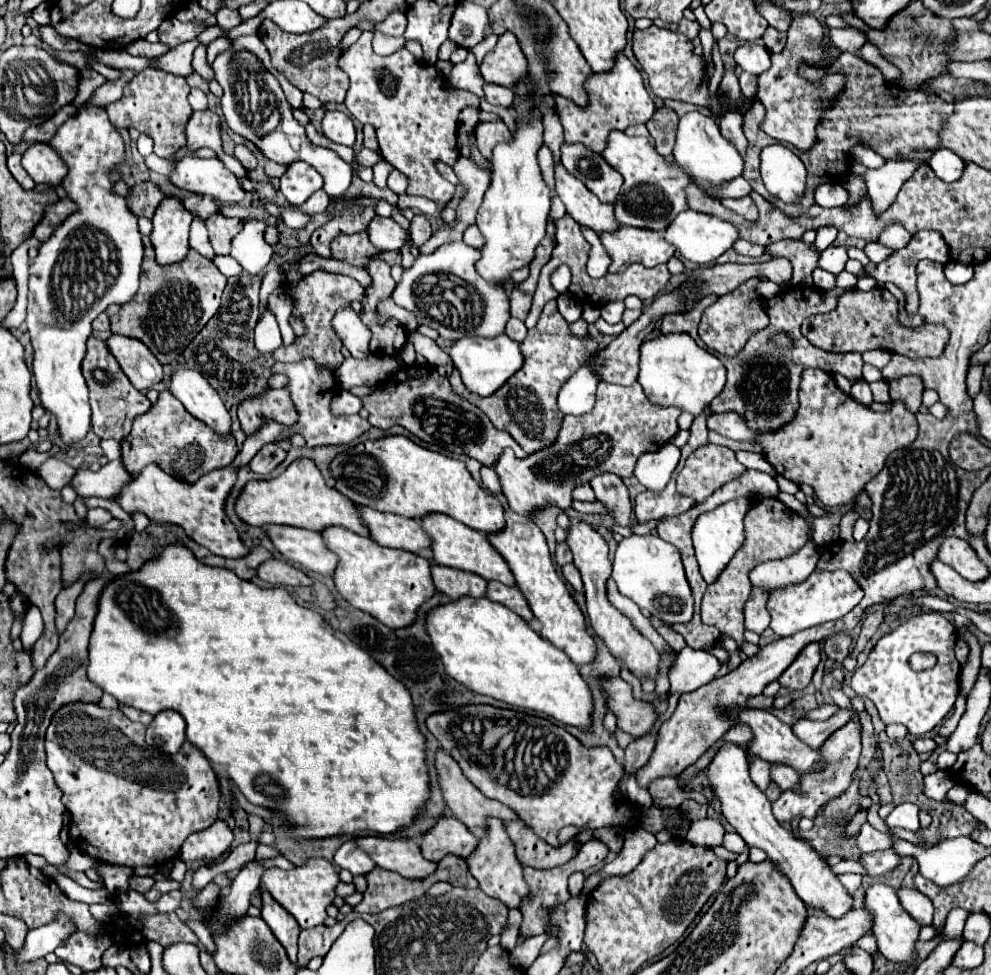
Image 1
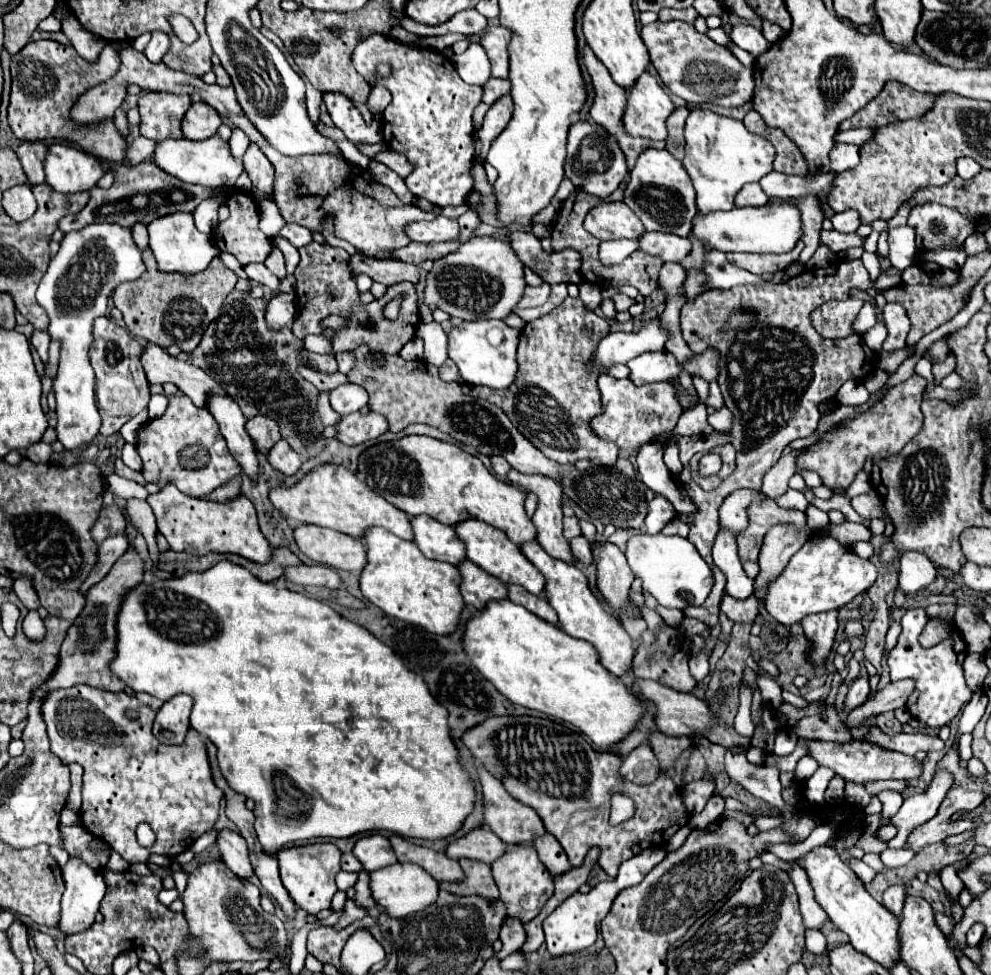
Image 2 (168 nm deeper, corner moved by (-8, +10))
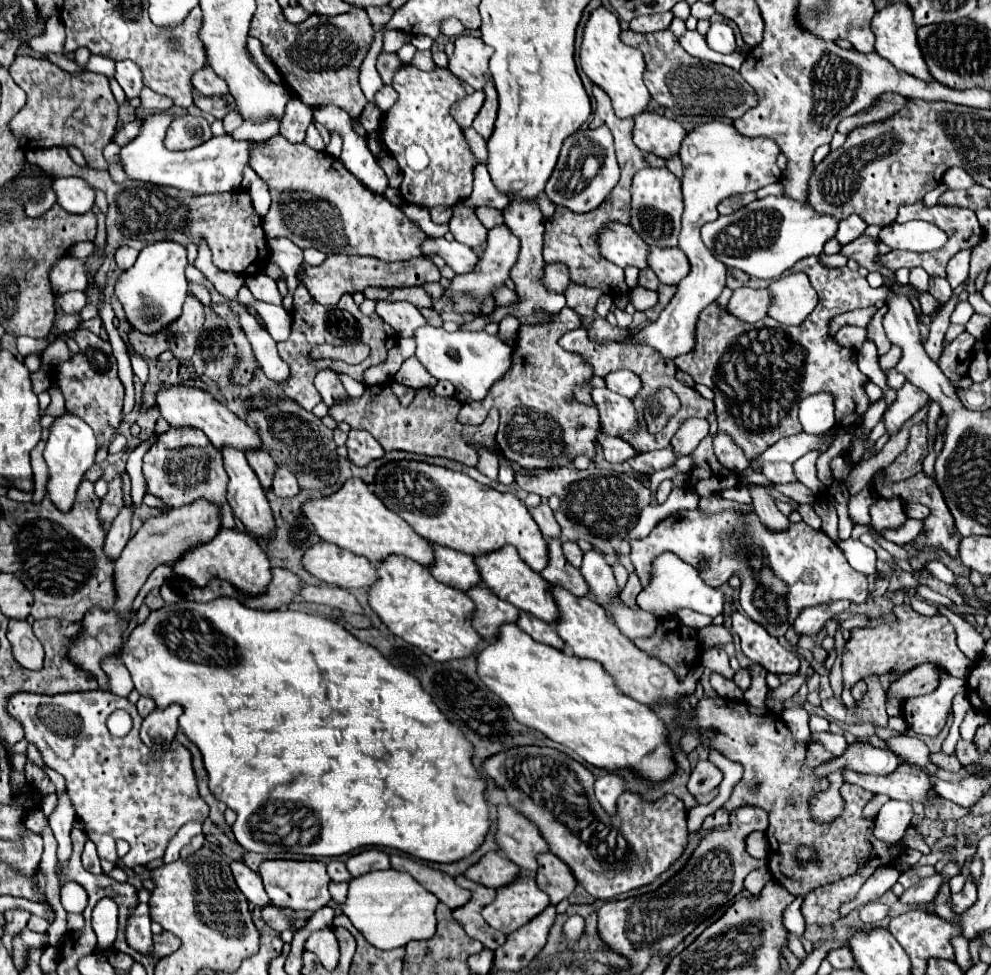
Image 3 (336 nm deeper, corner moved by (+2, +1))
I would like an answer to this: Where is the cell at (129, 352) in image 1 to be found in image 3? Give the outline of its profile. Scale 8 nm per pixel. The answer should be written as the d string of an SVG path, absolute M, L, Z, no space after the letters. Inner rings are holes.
M162 383L156 393L156 403L160 407L160 415L174 427L196 427L206 433L206 437L220 449L222 445L232 445L240 451L258 449L262 445L258 433L246 425L238 415L234 415L222 401L214 399L214 395L202 387L190 385L168 385Z

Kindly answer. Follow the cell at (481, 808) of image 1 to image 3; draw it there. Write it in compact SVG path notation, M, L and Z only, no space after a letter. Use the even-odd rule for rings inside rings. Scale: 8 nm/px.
M498 805L498 827L494 835L506 857L526 873L536 873L536 855L548 851L538 827L510 805Z

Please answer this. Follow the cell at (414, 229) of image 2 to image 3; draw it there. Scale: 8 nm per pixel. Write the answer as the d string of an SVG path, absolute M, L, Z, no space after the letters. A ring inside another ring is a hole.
M426 237L420 245L422 255L432 257L438 255L446 261L448 267L454 269L454 273L466 273L474 267L474 261L478 261L478 257L472 253L472 249L468 245L462 245L458 241L446 241L444 237Z

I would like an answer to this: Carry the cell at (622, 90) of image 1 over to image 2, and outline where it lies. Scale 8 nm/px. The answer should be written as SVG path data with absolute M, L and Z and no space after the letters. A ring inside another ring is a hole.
M644 72L632 90L628 90L628 108L624 128L630 136L666 140L666 120L676 110L664 88L654 76Z

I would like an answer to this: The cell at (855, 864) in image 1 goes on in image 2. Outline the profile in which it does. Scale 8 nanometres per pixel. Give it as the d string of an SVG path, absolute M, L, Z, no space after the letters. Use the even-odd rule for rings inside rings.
M887 848L880 854L880 859L888 868L896 868L906 865L915 856L912 850L896 850Z

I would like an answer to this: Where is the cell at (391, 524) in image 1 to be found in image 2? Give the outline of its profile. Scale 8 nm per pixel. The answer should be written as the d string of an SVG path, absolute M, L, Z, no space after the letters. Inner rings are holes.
M416 516L412 518L414 528L414 542L422 550L426 558L448 562L458 566L466 558L466 544L458 538L454 528L432 520L430 516Z

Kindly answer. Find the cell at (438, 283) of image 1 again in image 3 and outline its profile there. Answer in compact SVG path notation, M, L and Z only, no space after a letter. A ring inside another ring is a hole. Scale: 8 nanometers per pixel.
M498 225L492 231L488 231L488 245L480 255L476 267L468 273L454 275L454 279L450 279L450 287L444 289L444 299L452 303L452 311L458 315L480 317L484 299L494 297L494 291L498 287L504 287L504 283L510 279L510 269L516 265L518 251L520 251L520 241L510 233L510 229L506 229L506 225Z

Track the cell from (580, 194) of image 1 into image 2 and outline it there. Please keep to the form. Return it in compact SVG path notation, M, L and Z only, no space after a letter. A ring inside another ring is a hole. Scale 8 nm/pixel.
M610 202L592 208L584 220L586 230L598 240L638 240L646 230L644 224L624 202Z

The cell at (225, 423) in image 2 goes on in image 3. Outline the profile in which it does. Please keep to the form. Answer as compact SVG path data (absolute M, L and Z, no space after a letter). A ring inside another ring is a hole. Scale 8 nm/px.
M224 445L220 449L222 457L224 457L224 469L230 477L230 483L228 483L228 503L234 511L234 515L248 527L248 531L264 537L264 535L270 535L274 531L274 517L270 513L270 505L266 501L266 495L264 495L264 489L262 485L258 483L258 477L256 473L252 471L252 467L248 465L246 457L242 451L238 449L232 449L230 445Z

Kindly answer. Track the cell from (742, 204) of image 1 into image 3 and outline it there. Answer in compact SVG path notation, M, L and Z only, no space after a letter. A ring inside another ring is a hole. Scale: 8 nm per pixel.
M746 193L746 195L734 195L734 197L728 197L724 199L720 205L718 205L718 213L720 215L730 215L742 207L746 207L748 203L752 203L756 199L756 193Z

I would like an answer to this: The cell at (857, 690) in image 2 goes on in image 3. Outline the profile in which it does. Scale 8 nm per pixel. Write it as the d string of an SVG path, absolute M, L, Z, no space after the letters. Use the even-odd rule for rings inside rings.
M908 605L894 607L896 623L882 621L878 627L866 627L866 629L854 629L850 641L846 643L846 651L842 657L842 671L844 671L844 687L852 689L860 679L872 675L872 671L892 671L892 673L904 673L906 669L912 669L920 663L938 663L946 667L946 671L954 677L966 679L966 673L970 673L970 665L974 665L956 645L956 631L952 623L944 615L926 617L916 613Z

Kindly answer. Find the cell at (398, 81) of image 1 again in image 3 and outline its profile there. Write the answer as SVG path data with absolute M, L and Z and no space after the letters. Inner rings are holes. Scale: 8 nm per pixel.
M406 65L398 69L394 75L392 87L398 93L398 101L394 107L382 117L380 121L380 137L384 145L388 147L388 153L398 161L404 181L400 185L400 193L406 203L414 203L420 207L452 207L458 201L466 199L472 193L472 169L478 163L478 159L470 153L470 147L462 135L460 125L456 119L450 115L450 107L460 101L466 93L460 87L458 79L450 75L446 69L436 69L436 71L420 71L414 65Z

